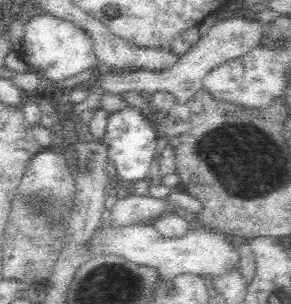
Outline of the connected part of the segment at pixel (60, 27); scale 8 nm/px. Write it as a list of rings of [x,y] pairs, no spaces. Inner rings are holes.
[[[43,11],[31,13],[30,19],[23,24],[22,42],[16,53],[31,71],[53,80],[60,85],[65,78],[76,76],[94,64],[92,41],[86,31],[69,20]]]

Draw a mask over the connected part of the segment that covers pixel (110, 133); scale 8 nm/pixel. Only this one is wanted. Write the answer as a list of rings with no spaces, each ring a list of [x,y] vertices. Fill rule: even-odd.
[[[128,107],[120,112],[112,113],[108,119],[108,129],[105,134],[106,143],[110,145],[109,160],[116,166],[117,178],[122,181],[132,181],[135,184],[149,177],[152,160],[157,157],[157,134],[154,126],[134,107]]]

